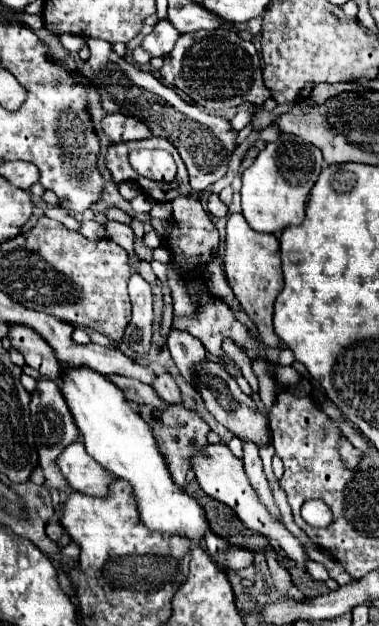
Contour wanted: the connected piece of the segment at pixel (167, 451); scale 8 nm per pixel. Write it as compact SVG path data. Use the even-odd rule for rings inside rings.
M142 405L140 407L140 417L152 429L154 439L158 443L158 449L162 451L162 457L166 459L166 463L170 467L170 477L174 479L174 483L184 487L186 485L184 479L186 479L186 473L190 469L190 455L200 451L200 449L204 449L208 445L208 441L206 441L206 435L210 431L208 423L200 415L188 411L184 405L166 405L164 411L158 411L154 407Z

